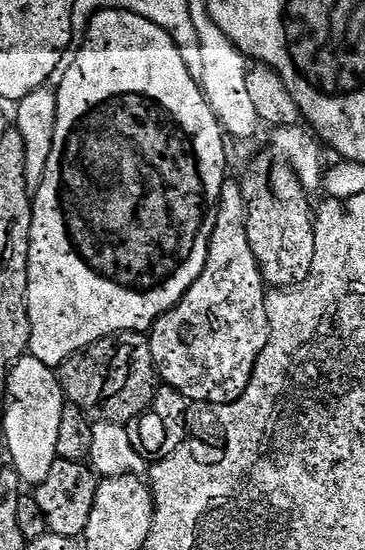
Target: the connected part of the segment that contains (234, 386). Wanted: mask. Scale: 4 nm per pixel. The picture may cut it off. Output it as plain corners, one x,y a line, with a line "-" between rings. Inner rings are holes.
234,179
225,181
218,200
218,226
214,229
210,257
206,260
204,271
178,304
154,322
148,333
152,359
159,378
180,391
180,395
184,395
190,403
227,405
230,401
240,399
240,395
250,386
250,376
256,367
256,359
262,354
270,338
266,310
268,286
258,269
256,255
252,255
252,247
245,241
247,208
248,202
241,184
237,180
234,182

